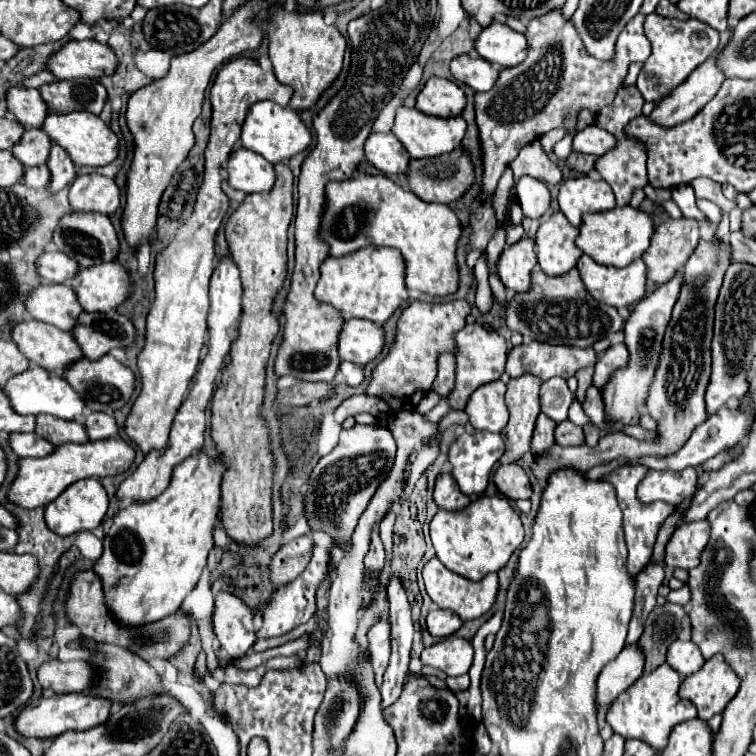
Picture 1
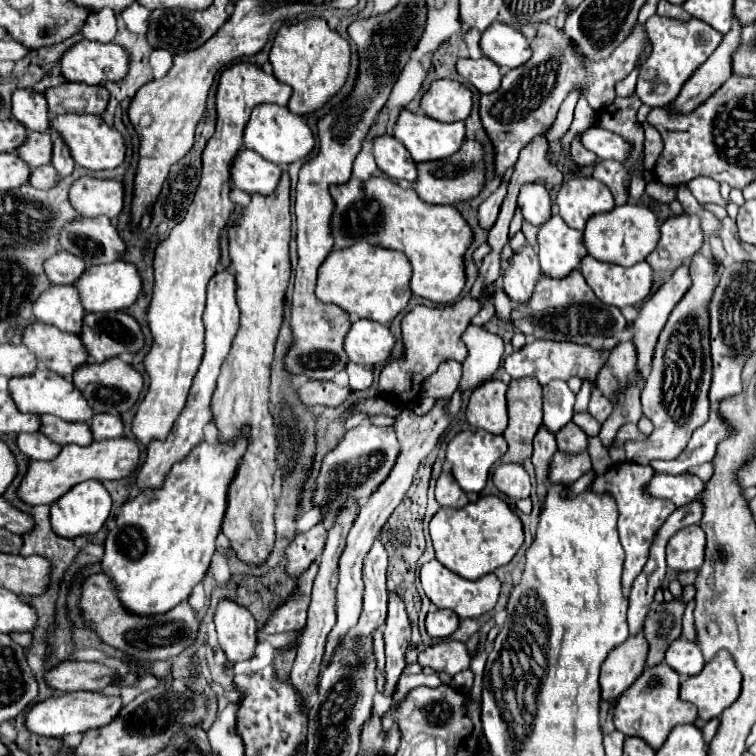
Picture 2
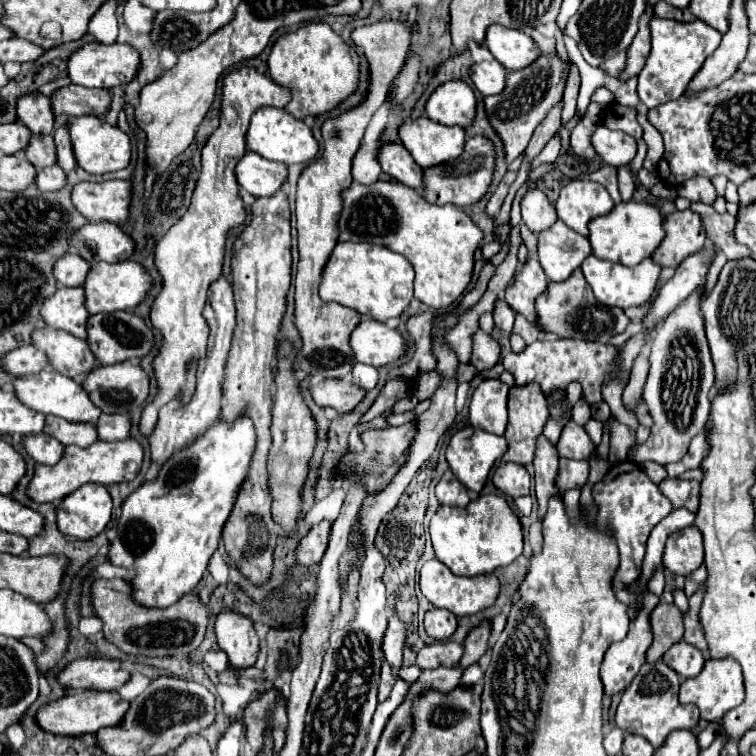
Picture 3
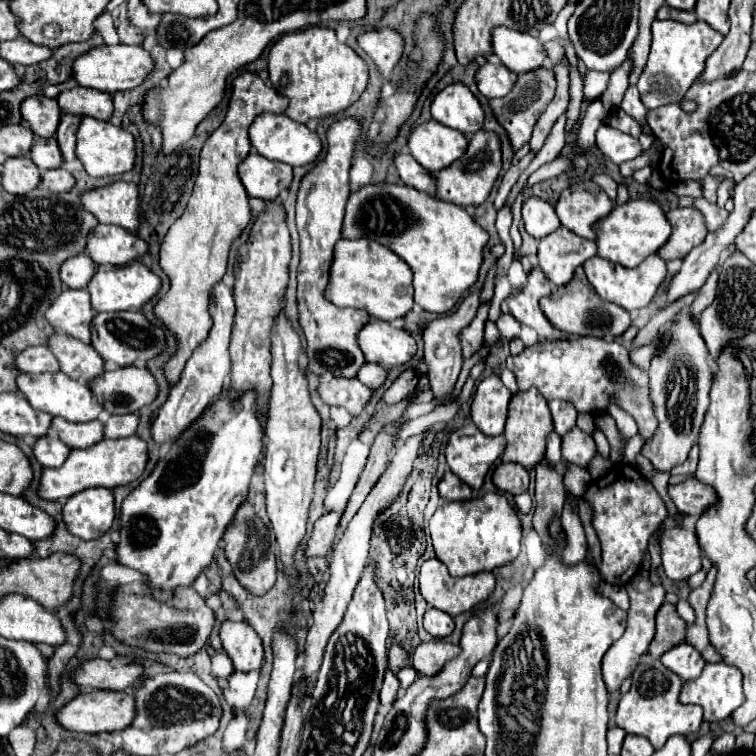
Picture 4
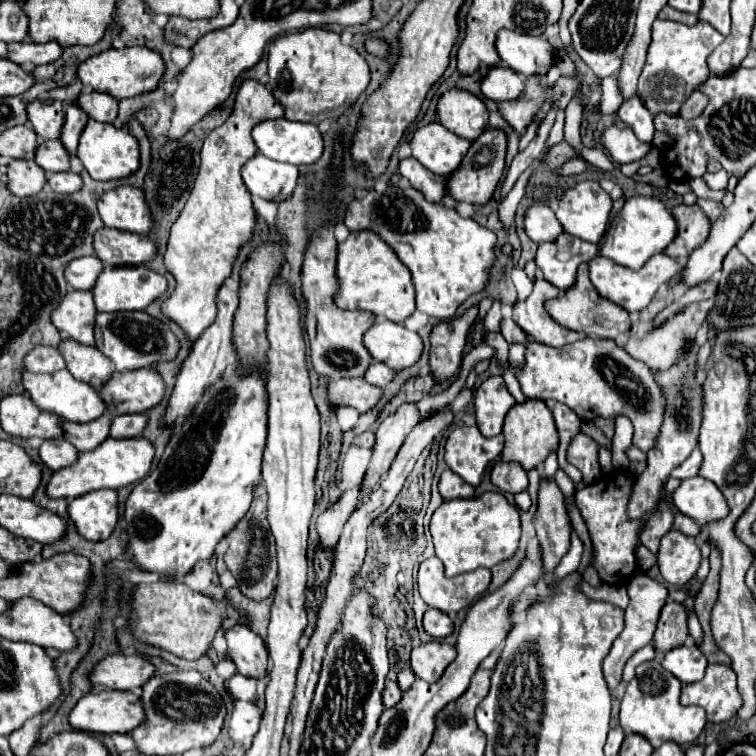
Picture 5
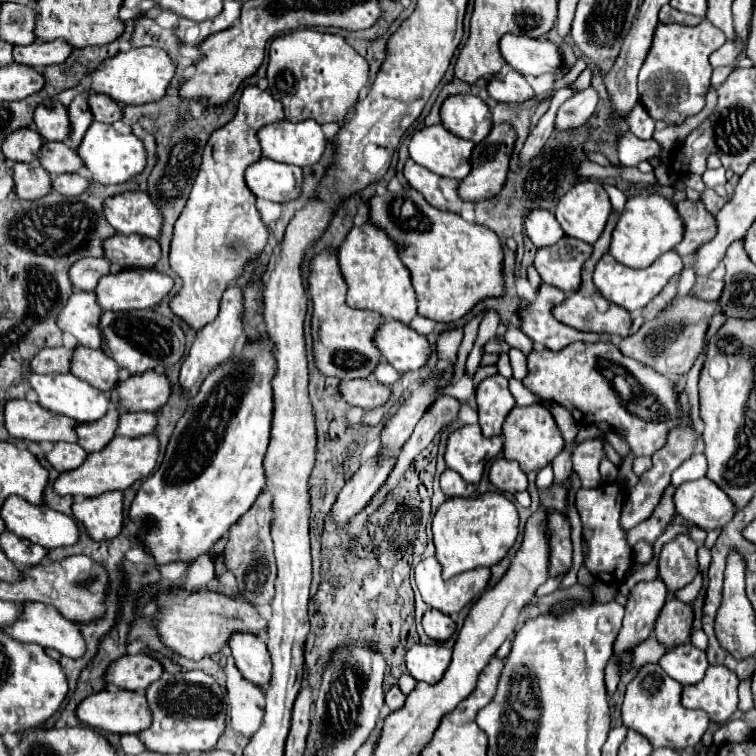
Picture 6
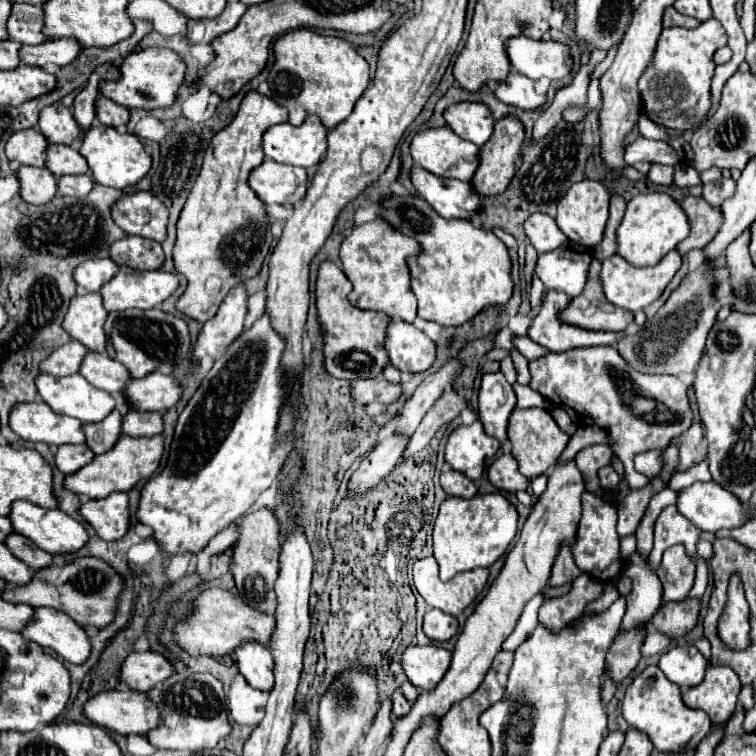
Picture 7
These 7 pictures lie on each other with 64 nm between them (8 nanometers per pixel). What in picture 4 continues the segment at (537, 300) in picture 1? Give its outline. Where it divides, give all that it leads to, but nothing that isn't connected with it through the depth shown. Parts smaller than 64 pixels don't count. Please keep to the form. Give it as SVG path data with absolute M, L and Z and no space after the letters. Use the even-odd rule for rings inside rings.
M576 268L574 278L570 284L558 288L554 294L546 296L540 302L544 314L548 316L548 320L560 328L562 332L568 332L572 336L594 336L594 338L616 338L622 336L624 330L628 330L630 326L630 316L624 308L620 308L618 304L610 304L606 300L600 300L600 296L596 296L594 288L588 284L588 278L584 276L584 268Z

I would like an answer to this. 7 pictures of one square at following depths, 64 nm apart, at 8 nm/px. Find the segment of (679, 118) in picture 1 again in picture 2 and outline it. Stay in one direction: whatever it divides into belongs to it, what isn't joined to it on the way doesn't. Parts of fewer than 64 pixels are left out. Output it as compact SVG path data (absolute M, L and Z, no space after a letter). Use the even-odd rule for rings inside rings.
M736 20L730 32L724 34L720 46L684 84L676 102L670 104L676 112L692 112L698 104L702 104L708 96L712 96L712 92L716 92L732 76L732 56L740 48L740 32L742 32L742 24Z

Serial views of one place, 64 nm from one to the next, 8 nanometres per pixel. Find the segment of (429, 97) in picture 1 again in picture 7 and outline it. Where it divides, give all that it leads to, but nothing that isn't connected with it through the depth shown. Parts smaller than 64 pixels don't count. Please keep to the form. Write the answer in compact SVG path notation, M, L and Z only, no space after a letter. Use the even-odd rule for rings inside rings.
M460 102L444 114L448 126L464 140L484 146L494 130L494 118L488 106L478 102Z

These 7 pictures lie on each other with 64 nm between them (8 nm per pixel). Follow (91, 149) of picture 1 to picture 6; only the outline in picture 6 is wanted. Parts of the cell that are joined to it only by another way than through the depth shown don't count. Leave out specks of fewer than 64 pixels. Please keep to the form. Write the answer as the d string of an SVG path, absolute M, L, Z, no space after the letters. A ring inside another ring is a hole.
M94 122L88 128L78 148L78 154L86 162L86 168L92 172L92 180L100 184L124 184L146 168L144 144L134 134L122 136L110 124L102 124L102 122Z

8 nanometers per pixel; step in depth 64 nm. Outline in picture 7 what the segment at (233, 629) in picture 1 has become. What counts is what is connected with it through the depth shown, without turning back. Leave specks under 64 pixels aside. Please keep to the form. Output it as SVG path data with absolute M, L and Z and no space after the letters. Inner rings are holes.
M246 642L236 648L236 656L240 674L252 688L262 692L270 692L274 688L274 658L268 648L256 642Z

